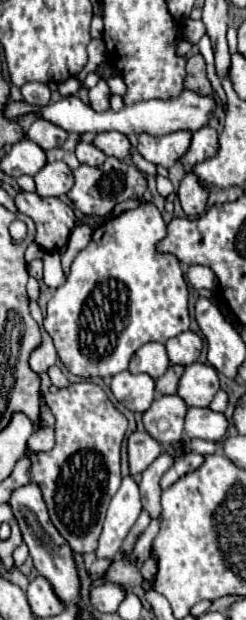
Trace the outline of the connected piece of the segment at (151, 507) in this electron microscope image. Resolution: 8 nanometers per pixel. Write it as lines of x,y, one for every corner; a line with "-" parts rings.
178,449
176,455
160,455
142,473
142,481
138,483
138,487
140,487
140,495
142,495
142,507
150,515
150,519
160,517
160,477
170,467
170,463
174,463
174,459
178,459
182,455
184,455
182,449

